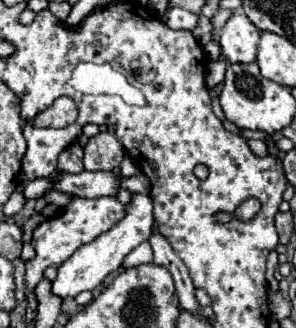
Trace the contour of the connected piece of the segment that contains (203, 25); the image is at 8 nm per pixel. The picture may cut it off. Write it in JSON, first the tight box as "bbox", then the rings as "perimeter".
{"bbox":[193,16,215,44],"perimeter":[[[199,16],[199,24],[197,24],[197,28],[193,30],[193,36],[201,42],[201,44],[209,44],[209,42],[215,40],[214,34],[211,34],[211,22],[209,22],[209,18],[207,16]]]}

